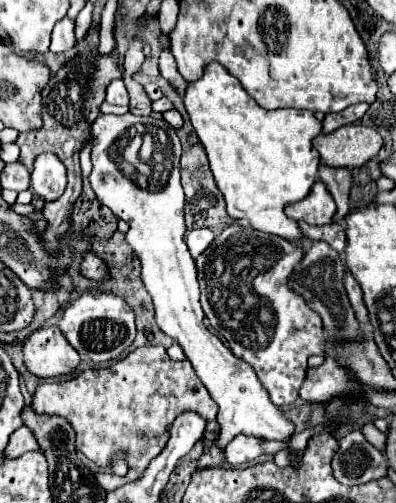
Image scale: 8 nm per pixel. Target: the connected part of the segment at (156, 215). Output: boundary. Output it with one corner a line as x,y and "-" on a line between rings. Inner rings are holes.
133,113
125,115
99,115
93,125
91,133
95,139
91,161
93,171
89,175
91,187
97,195
97,199
109,207
119,219
129,223
127,231
127,243
135,251
135,255
141,261
141,279
153,297
155,305
155,321
159,329
175,339
181,349
185,351
187,359
191,361
197,377
211,393
213,401
219,405
217,421
221,425
221,435
217,439
219,447
225,447
235,435
253,435
263,439
277,439
287,441
293,433
293,423
285,419
285,415
277,409
277,405
271,403
269,395
257,381
257,375
245,361
235,357
229,347
217,339
205,325
203,325
203,309
199,303
199,281
197,281
197,269
195,261
187,249
185,243
185,219
183,219
183,207
185,207
185,193
179,181
179,157
181,157
181,145
173,145
171,139
167,145
161,145
157,151
163,155
163,161
157,163
155,159
149,163
143,163
137,159
135,169
125,167
123,161
123,139
131,143
133,137
141,137
153,127
155,143
159,143
157,129
159,121
155,117
137,117

